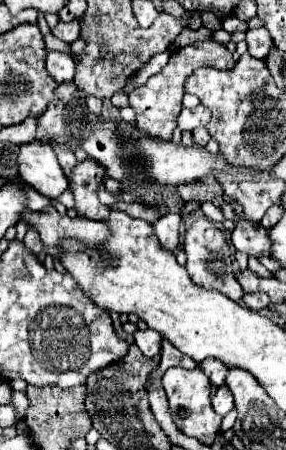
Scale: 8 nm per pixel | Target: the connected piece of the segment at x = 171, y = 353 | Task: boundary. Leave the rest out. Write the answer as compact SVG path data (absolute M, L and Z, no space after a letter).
M164 340L164 346L162 346L162 362L160 362L160 366L154 370L154 376L162 376L168 368L172 368L172 366L182 366L182 368L188 368L188 370L194 370L194 368L198 368L198 364L190 358L190 356L186 356L186 354L182 354L178 348L174 348L168 340Z

